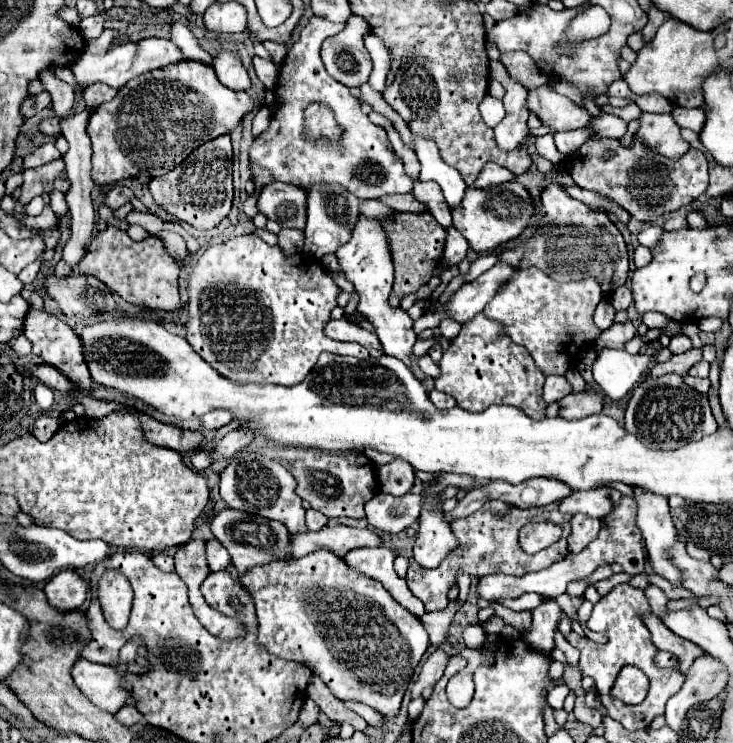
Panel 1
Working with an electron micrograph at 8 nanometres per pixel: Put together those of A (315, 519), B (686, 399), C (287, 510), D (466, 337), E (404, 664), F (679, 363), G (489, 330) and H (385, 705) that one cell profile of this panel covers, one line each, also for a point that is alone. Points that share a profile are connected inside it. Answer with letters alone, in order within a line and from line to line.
A
B
C
D G
E H
F

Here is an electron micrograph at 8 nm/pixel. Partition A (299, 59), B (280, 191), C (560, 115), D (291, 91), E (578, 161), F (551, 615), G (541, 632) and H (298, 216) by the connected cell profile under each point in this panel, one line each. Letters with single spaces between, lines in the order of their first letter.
A D
B H
C
E
F G

